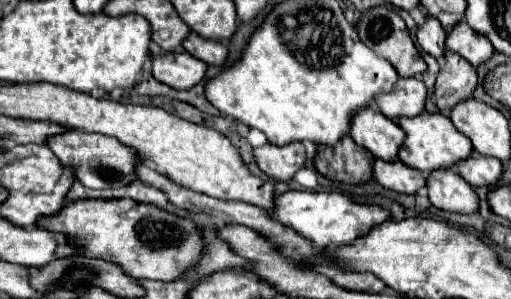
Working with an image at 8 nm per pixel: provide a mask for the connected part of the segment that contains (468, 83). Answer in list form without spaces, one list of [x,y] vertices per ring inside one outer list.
[[[448,50],[436,80],[436,90],[434,90],[436,106],[440,110],[444,108],[452,110],[458,102],[472,98],[476,86],[478,86],[478,74],[474,66],[470,66],[468,60],[464,60],[462,56],[456,56],[456,52]]]

